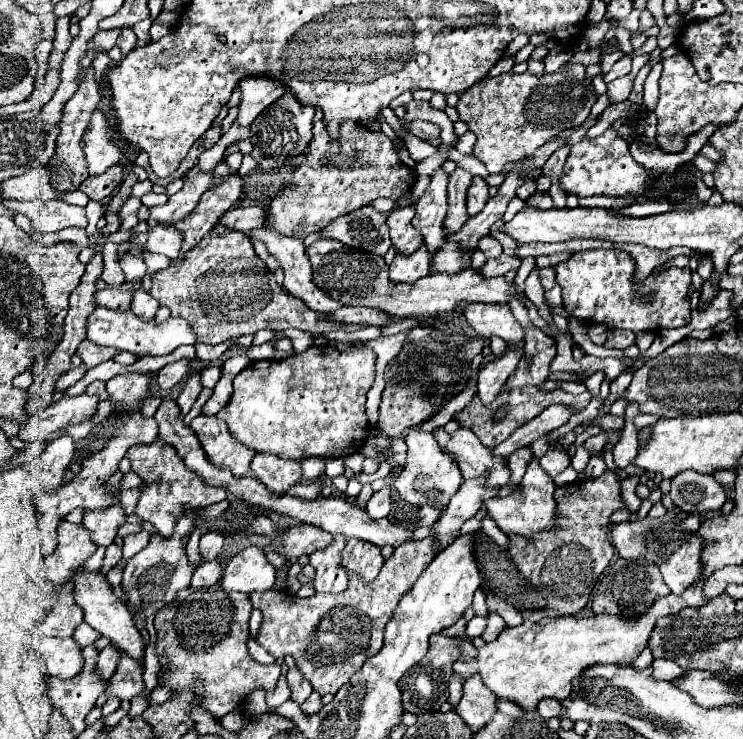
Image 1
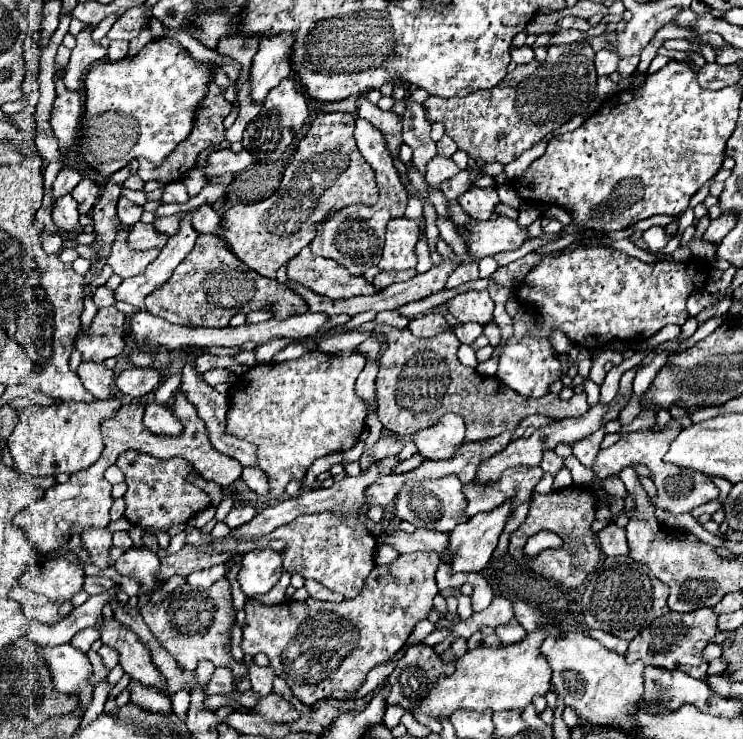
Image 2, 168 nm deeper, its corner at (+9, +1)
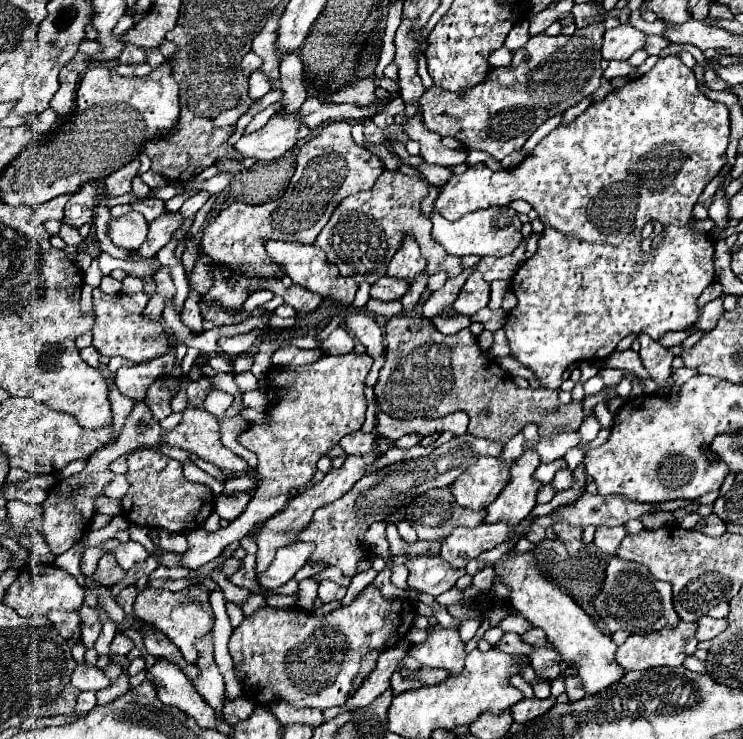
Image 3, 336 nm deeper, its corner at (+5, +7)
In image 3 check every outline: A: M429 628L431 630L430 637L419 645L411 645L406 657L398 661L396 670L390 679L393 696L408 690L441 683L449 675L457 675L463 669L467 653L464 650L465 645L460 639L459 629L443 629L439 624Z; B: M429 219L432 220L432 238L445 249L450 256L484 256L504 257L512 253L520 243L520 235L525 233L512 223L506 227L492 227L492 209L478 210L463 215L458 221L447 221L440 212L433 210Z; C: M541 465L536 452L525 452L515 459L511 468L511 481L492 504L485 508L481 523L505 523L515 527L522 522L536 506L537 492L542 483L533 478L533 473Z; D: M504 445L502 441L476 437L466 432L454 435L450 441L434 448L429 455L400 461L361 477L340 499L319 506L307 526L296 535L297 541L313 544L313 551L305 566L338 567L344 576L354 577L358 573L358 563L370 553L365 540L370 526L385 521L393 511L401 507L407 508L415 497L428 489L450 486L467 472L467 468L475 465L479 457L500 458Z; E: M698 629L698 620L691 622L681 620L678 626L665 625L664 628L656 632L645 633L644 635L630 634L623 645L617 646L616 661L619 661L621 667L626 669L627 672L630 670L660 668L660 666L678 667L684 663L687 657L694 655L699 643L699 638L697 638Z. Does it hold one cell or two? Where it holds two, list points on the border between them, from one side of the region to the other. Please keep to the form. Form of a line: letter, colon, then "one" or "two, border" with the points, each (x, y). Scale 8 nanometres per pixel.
A: two, border (408, 653), (422, 664), (444, 668), (449, 674)
B: one
C: one
D: one
E: one

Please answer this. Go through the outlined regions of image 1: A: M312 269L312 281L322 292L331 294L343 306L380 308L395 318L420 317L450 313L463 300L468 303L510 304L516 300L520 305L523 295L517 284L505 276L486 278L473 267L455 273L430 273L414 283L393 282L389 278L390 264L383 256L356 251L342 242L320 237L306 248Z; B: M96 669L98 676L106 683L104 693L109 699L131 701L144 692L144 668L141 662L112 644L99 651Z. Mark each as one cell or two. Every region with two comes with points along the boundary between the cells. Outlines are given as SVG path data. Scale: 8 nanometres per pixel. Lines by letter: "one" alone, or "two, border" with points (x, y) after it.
A: one
B: two, border (116, 647), (115, 649), (118, 654), (116, 667), (105, 682)

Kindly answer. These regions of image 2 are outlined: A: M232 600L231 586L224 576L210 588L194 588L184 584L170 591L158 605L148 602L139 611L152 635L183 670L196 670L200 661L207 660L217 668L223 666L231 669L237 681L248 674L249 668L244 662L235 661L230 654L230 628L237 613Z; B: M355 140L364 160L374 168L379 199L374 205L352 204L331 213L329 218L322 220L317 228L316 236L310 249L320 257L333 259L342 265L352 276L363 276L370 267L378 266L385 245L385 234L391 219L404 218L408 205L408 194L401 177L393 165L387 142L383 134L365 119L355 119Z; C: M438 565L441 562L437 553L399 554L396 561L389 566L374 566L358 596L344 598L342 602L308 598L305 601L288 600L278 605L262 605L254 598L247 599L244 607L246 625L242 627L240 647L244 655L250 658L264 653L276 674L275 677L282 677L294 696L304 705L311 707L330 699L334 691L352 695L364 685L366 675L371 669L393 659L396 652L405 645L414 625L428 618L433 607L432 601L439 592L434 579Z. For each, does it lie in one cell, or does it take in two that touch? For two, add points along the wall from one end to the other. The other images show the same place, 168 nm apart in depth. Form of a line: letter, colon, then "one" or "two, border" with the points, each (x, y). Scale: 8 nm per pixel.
A: one
B: one
C: one

